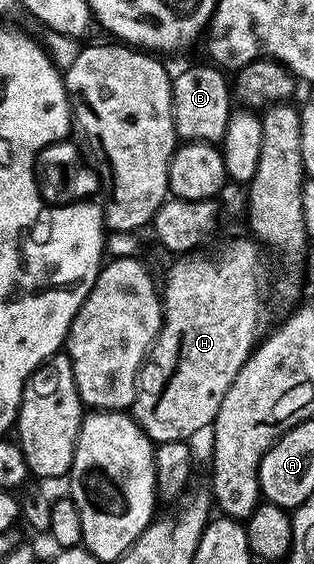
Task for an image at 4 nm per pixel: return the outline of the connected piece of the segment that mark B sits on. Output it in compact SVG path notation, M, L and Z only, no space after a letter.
M215 64L208 66L188 66L172 79L172 119L176 129L176 137L180 142L223 143L226 124L234 109L234 94L230 82L224 79L225 71Z

